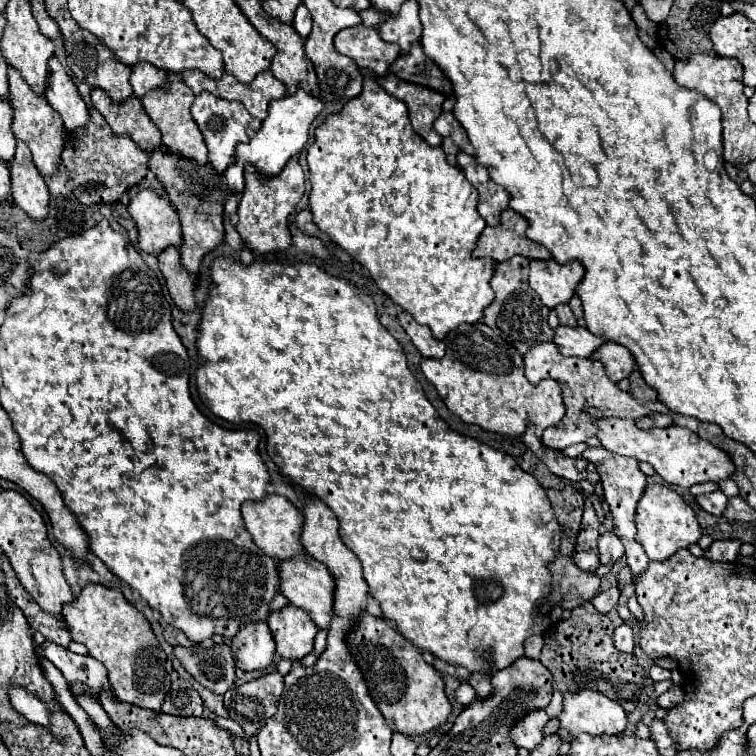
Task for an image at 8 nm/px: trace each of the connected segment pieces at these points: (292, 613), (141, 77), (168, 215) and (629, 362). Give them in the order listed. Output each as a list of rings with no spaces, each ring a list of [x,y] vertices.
[[[286,604],[282,610],[268,616],[268,626],[276,642],[278,656],[300,660],[314,650],[314,636],[318,628],[304,610]]]
[[[136,62],[132,66],[132,76],[130,76],[130,86],[134,96],[142,98],[146,92],[150,92],[152,88],[160,88],[166,86],[166,72],[148,64],[148,62]]]
[[[140,184],[132,186],[128,190],[130,202],[128,202],[128,212],[138,228],[138,240],[140,240],[140,248],[146,250],[148,254],[160,254],[166,246],[180,246],[182,238],[180,238],[180,222],[178,222],[178,214],[174,210],[174,206],[168,202],[168,198],[160,196],[156,190],[152,188],[140,188]]]
[[[614,342],[602,344],[598,350],[594,350],[594,354],[590,358],[602,362],[606,376],[612,382],[620,382],[622,378],[628,378],[630,370],[636,366],[632,354],[624,346],[618,346]]]

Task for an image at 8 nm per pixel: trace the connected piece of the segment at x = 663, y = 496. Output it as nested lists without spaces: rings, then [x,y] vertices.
[[[648,484],[644,488],[644,494],[636,506],[634,522],[636,522],[636,542],[642,544],[650,560],[668,560],[678,548],[688,548],[690,544],[696,544],[702,536],[694,510],[684,502],[680,494],[660,484]]]

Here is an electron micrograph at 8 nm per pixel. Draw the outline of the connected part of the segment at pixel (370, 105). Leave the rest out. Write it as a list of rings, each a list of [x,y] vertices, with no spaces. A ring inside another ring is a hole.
[[[372,78],[364,80],[364,88],[362,92],[348,100],[344,104],[344,108],[336,114],[328,114],[326,120],[316,128],[314,132],[316,142],[312,146],[308,146],[308,166],[310,166],[310,184],[312,184],[312,192],[310,192],[310,212],[314,218],[314,224],[326,232],[336,244],[340,244],[356,262],[360,262],[372,276],[372,280],[376,282],[376,286],[390,296],[398,306],[402,306],[418,324],[426,324],[432,330],[432,336],[442,340],[450,330],[458,328],[462,322],[466,324],[476,324],[482,320],[484,316],[484,308],[492,302],[494,294],[490,288],[490,278],[494,274],[494,262],[490,258],[480,258],[474,260],[472,258],[472,250],[476,248],[476,242],[482,234],[482,230],[486,228],[484,218],[478,214],[476,204],[478,204],[478,192],[476,188],[466,180],[466,174],[462,168],[458,166],[450,166],[446,162],[446,156],[442,152],[442,148],[432,148],[426,144],[426,140],[422,140],[410,126],[410,118],[408,118],[408,108],[402,100],[394,98],[392,94],[388,94],[384,88],[380,88]]]

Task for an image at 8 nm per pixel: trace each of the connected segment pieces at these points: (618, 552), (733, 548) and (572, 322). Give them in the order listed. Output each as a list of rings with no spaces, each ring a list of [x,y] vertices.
[[[614,532],[600,536],[598,556],[600,556],[600,564],[604,564],[604,566],[612,566],[624,556],[624,546],[622,546],[620,538],[616,538]]]
[[[738,540],[712,542],[712,546],[708,550],[704,550],[704,558],[714,560],[714,562],[734,562],[738,548],[740,548]]]
[[[566,304],[556,306],[556,314],[558,314],[558,320],[560,320],[562,326],[570,326],[570,328],[578,326],[578,324],[576,324],[576,318],[574,318],[574,314],[572,314],[572,310],[570,310]]]

